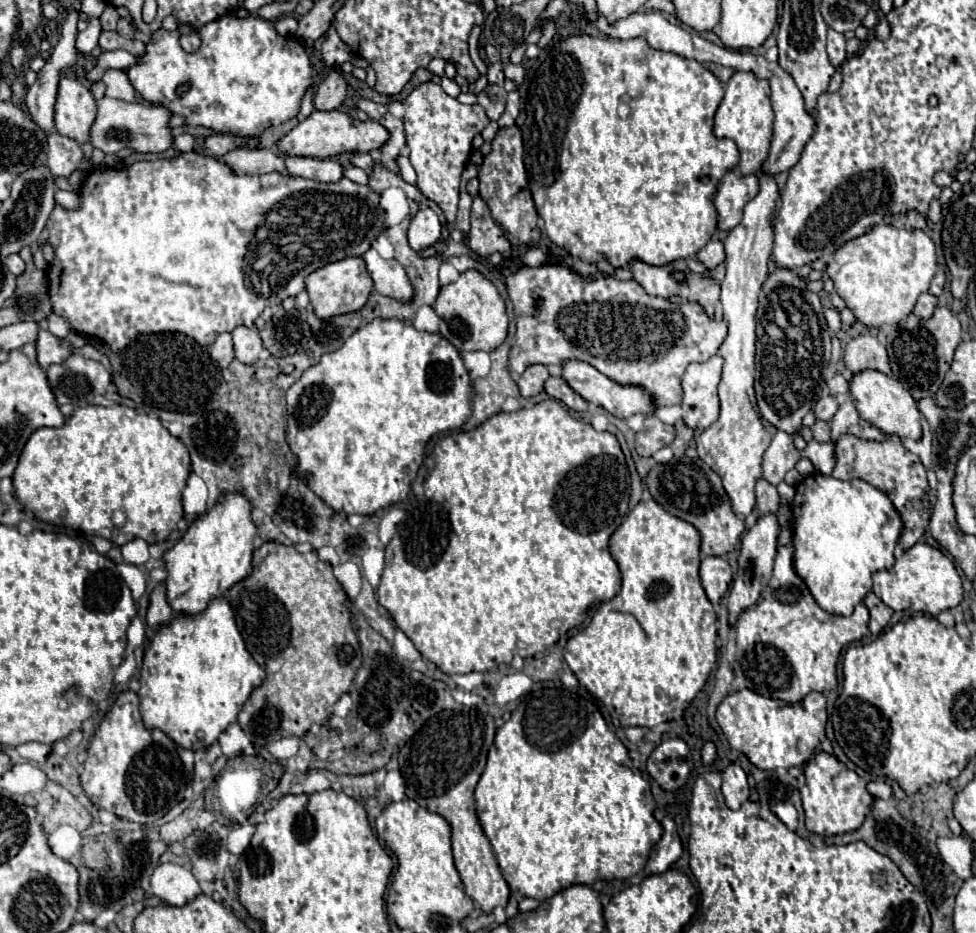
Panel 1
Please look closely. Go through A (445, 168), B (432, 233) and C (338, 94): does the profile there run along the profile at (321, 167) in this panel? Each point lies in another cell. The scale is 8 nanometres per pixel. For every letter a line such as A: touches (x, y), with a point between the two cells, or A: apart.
A: apart
B: apart
C: apart

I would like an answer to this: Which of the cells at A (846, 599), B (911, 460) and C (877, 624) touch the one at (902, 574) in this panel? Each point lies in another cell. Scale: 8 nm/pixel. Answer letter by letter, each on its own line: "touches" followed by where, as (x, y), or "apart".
A: touches (881, 570)
B: touches (910, 546)
C: touches (883, 601)

